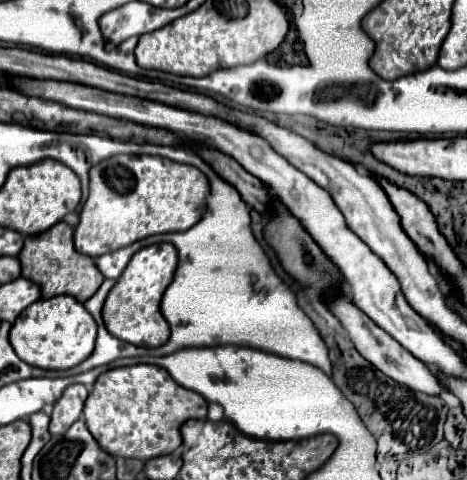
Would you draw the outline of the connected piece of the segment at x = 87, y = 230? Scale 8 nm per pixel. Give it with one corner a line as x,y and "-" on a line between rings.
119,154
93,166
89,178
91,192
75,228
75,250
91,258
153,234
183,232
195,226
205,212
209,196
209,180
201,170
161,156

